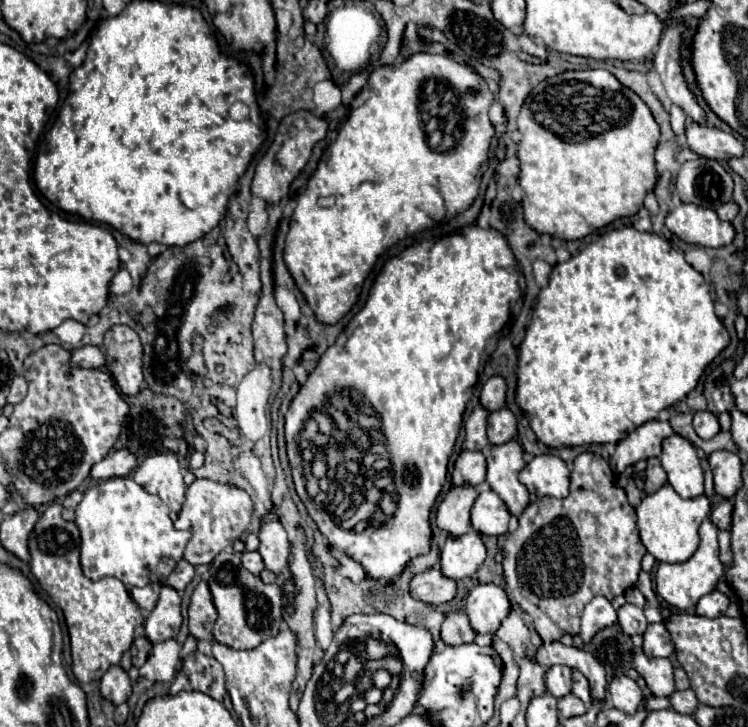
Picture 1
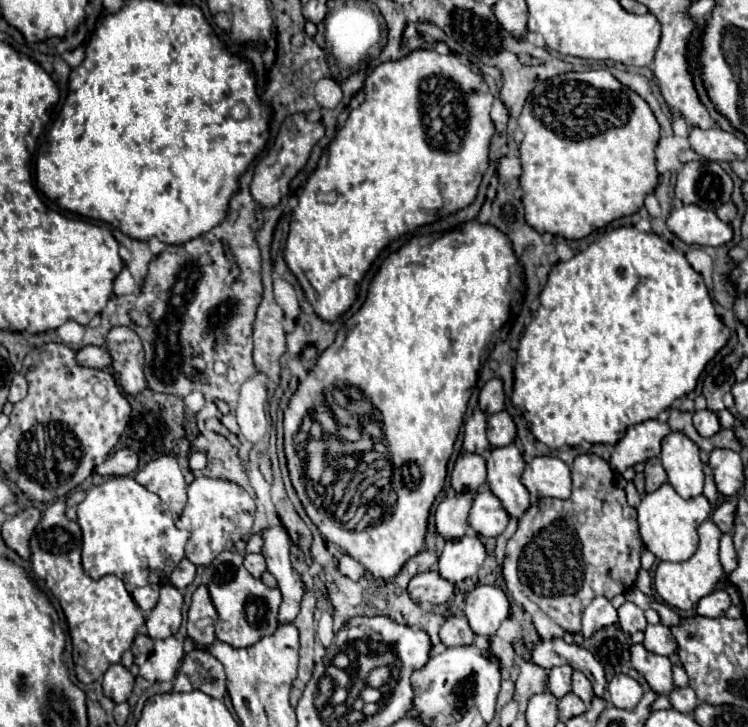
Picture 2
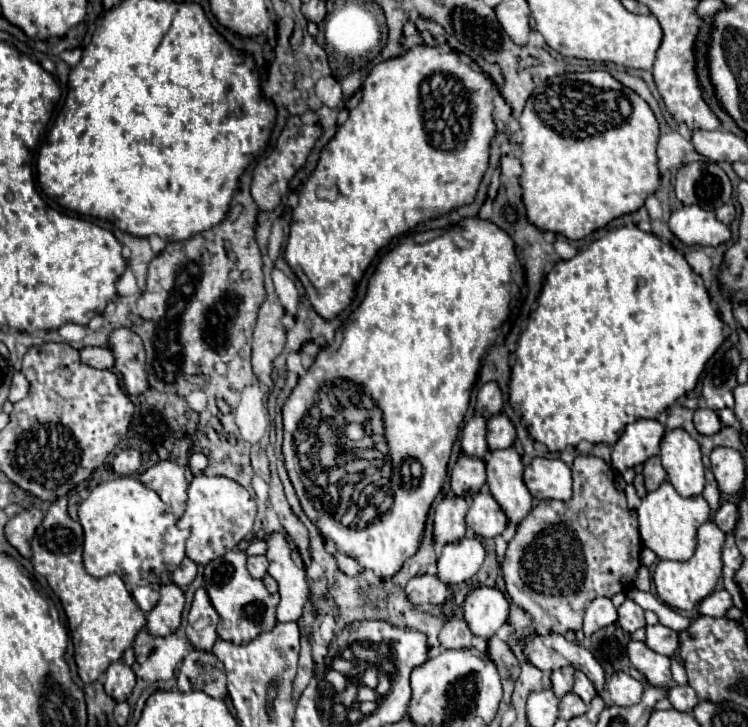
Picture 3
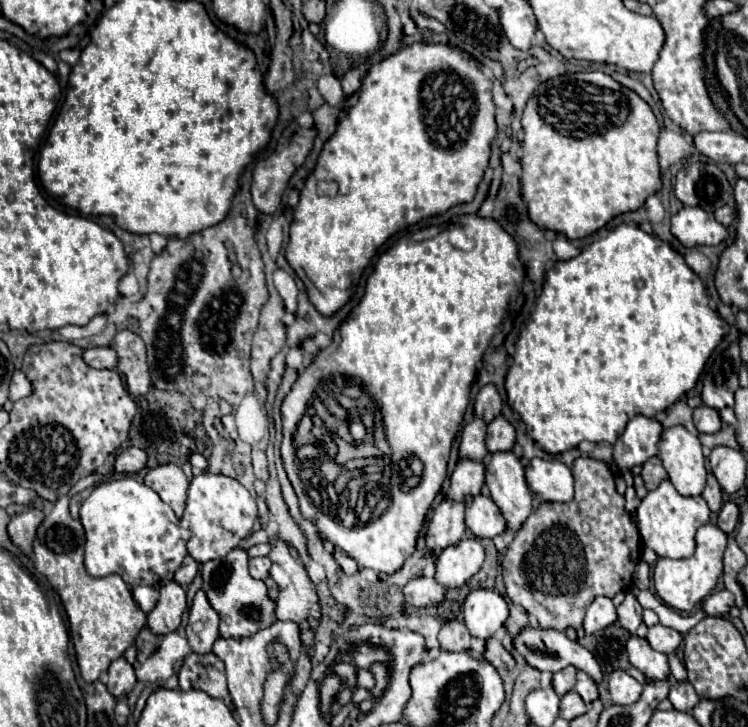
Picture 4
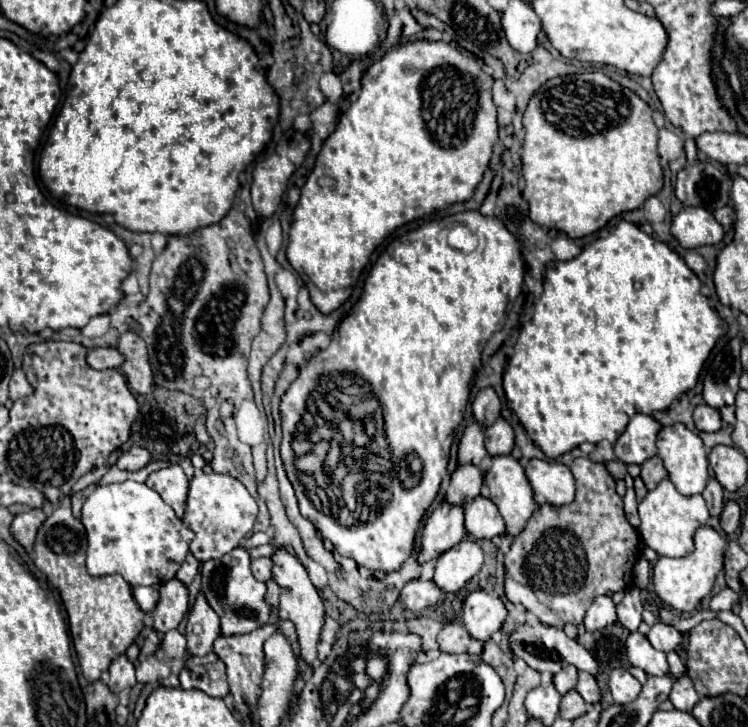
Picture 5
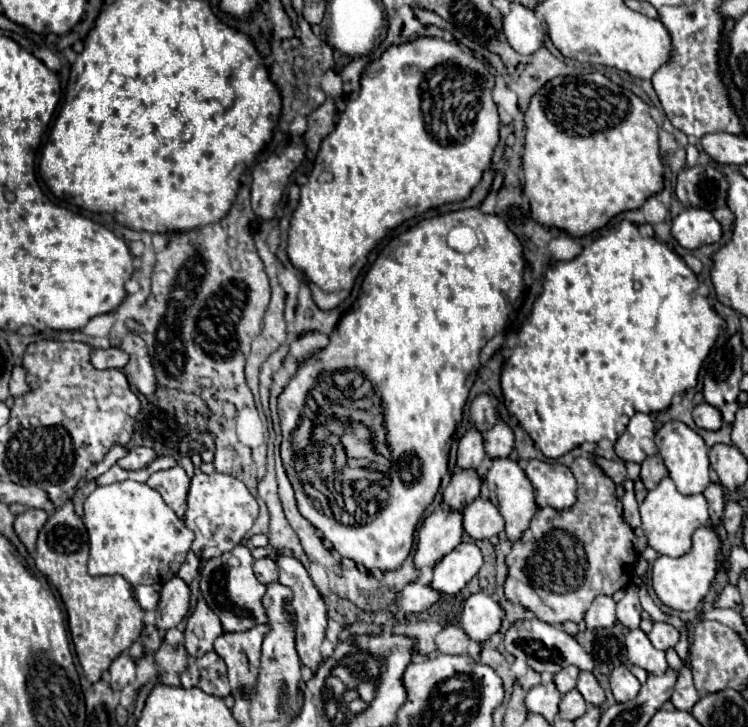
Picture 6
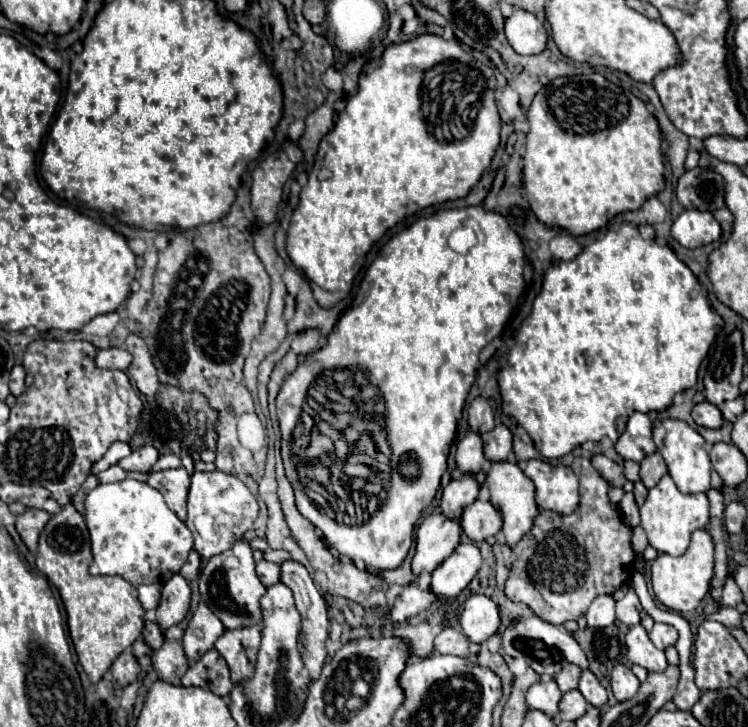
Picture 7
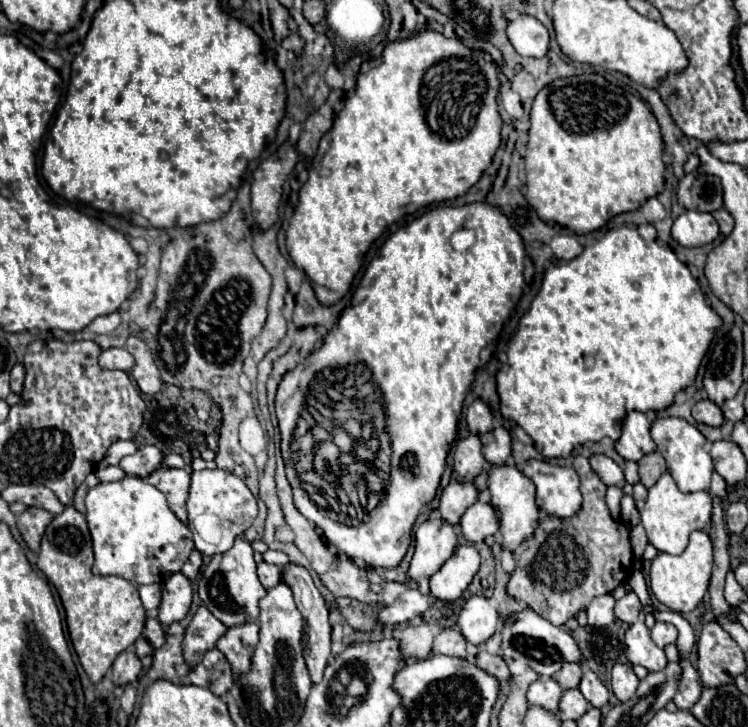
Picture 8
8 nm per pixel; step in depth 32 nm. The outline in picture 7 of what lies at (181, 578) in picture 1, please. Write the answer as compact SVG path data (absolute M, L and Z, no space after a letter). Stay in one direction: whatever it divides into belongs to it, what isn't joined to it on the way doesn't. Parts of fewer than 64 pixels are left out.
M192 550L190 552L190 556L188 556L188 560L186 560L186 564L182 566L182 570L180 570L180 574L186 578L186 580L194 580L194 578L198 578L198 574L200 574L200 564L202 564L202 558L200 558L200 554L196 552L196 550Z

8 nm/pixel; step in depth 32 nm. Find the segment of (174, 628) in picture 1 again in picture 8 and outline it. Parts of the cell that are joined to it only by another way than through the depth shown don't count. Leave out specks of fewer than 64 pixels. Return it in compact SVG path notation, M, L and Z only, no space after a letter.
M176 572L166 580L162 588L162 604L158 608L158 620L164 626L180 622L188 614L190 604L192 604L192 584L182 572Z

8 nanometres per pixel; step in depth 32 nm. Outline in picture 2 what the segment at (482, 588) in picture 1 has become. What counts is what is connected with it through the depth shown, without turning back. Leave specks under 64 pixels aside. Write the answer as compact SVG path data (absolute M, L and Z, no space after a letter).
M476 586L466 596L464 616L474 634L492 636L508 618L510 602L498 586Z

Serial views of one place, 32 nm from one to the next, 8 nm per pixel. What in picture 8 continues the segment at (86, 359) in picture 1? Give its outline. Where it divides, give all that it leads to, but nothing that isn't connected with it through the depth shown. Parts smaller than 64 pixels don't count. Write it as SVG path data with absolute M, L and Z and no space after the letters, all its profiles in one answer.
M108 348L100 354L100 366L110 370L130 372L134 366L134 358L126 348Z

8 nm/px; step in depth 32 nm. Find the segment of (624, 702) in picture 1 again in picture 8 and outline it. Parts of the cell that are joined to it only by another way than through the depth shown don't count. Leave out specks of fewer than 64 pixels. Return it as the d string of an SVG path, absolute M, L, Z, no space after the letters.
M614 664L612 668L612 692L620 702L630 700L638 688L638 676L630 664Z

